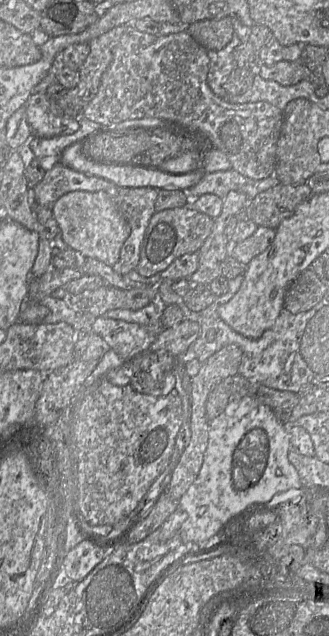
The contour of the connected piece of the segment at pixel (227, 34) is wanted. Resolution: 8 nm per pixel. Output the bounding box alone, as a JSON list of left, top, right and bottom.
[187,17,234,50]

